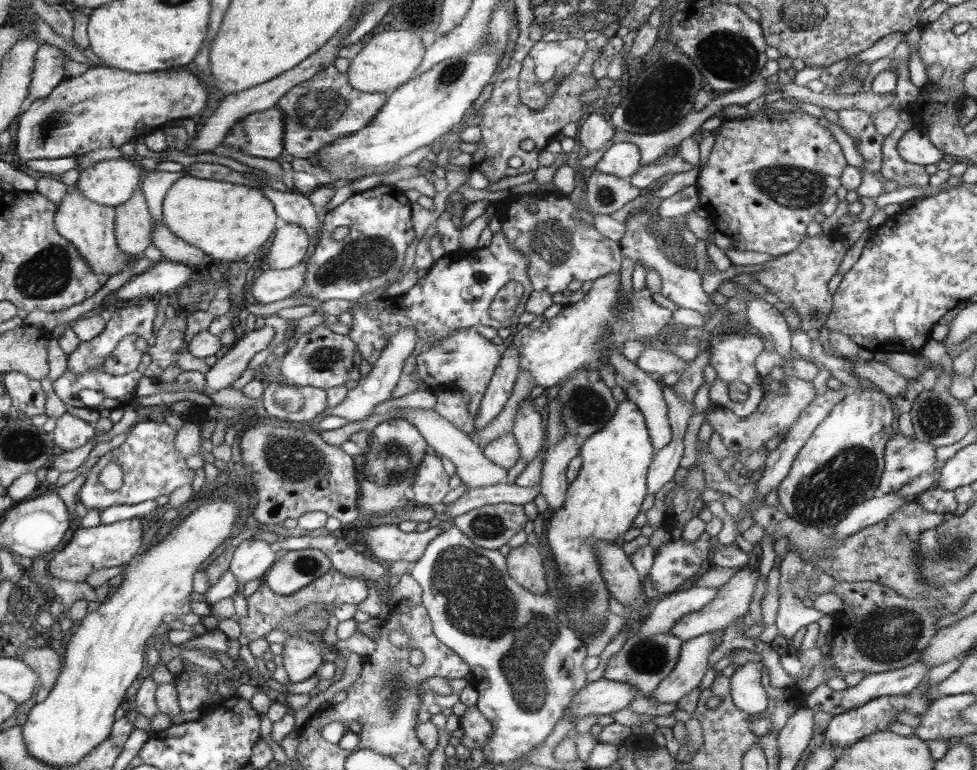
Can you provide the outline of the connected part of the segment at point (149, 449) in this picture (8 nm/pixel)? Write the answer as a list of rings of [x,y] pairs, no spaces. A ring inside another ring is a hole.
[[[148,418],[138,422],[132,426],[126,442],[115,450],[106,452],[92,470],[88,470],[86,481],[82,484],[82,488],[78,490],[76,499],[82,503],[86,509],[106,509],[110,506],[135,506],[147,502],[154,501],[158,496],[170,495],[172,490],[176,490],[178,486],[192,484],[195,472],[190,470],[184,462],[184,458],[175,450],[174,440],[179,430],[172,429],[165,422],[154,422]],[[115,460],[122,466],[124,472],[124,483],[120,490],[111,492],[105,490],[100,482],[98,482],[98,474],[104,466]]]

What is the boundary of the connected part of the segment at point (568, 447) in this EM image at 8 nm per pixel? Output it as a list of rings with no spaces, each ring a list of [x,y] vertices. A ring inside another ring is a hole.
[[[566,434],[556,445],[550,445],[546,450],[545,460],[541,469],[541,495],[548,503],[548,514],[558,513],[566,499],[569,483],[567,469],[569,463],[579,454],[584,439],[577,435]]]

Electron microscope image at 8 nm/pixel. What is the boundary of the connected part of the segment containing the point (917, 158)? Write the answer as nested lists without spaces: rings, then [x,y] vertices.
[[[913,125],[904,128],[904,135],[898,140],[897,150],[906,162],[920,166],[938,164],[944,158],[943,150],[932,144],[920,127]]]

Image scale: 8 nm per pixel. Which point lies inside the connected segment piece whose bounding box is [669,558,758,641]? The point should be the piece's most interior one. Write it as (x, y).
(732, 600)

